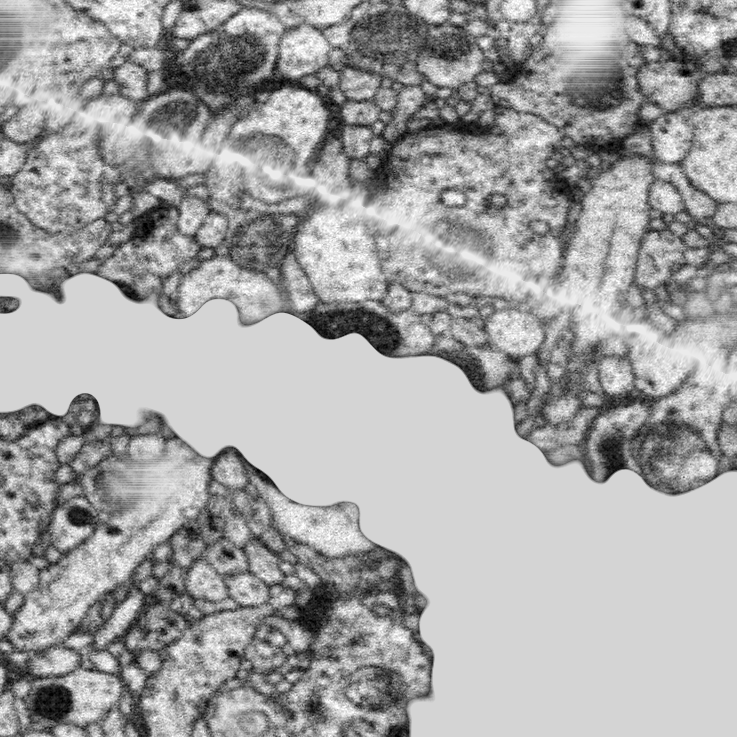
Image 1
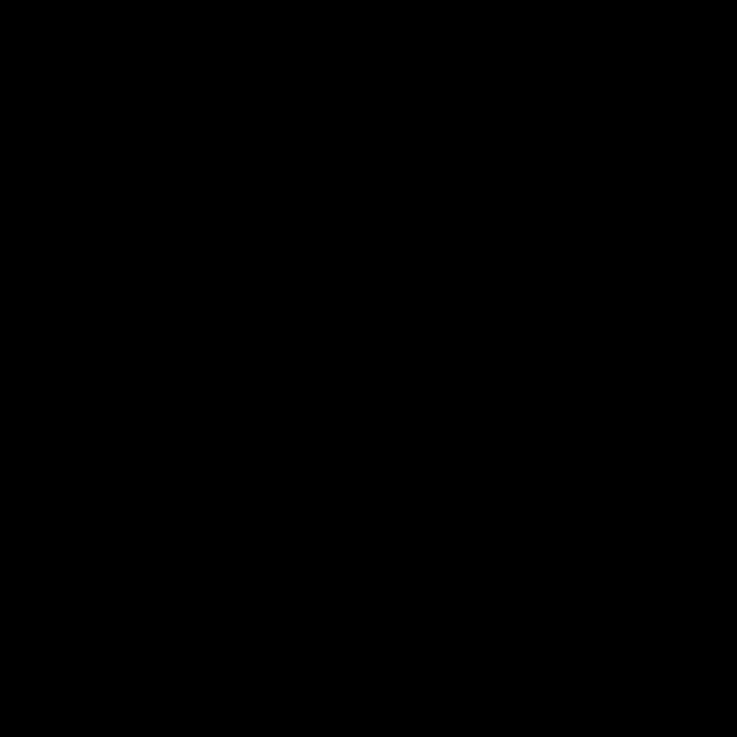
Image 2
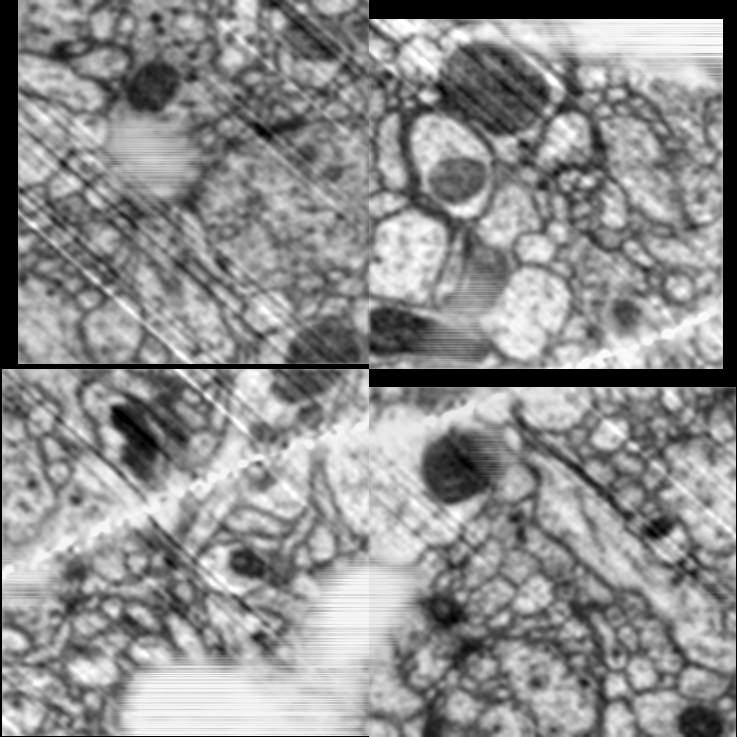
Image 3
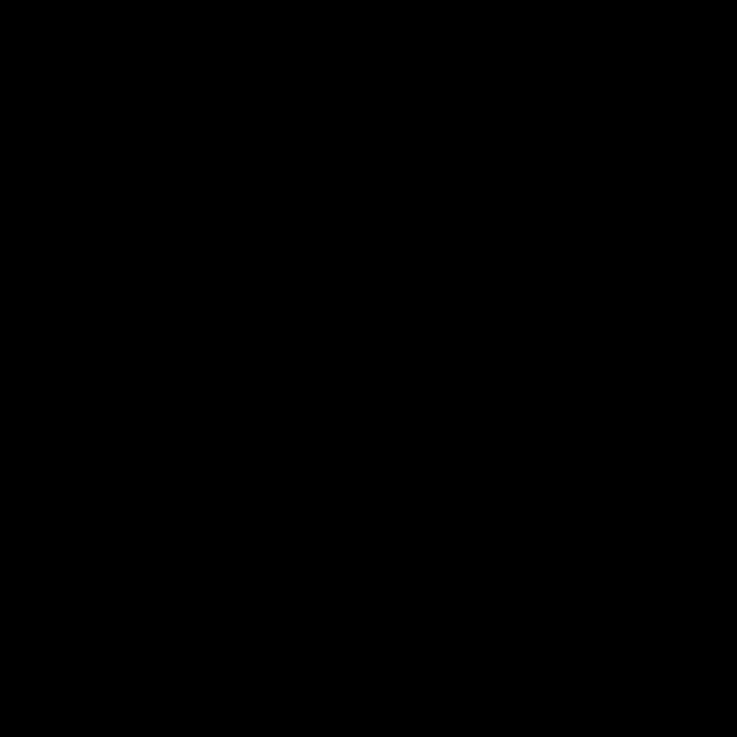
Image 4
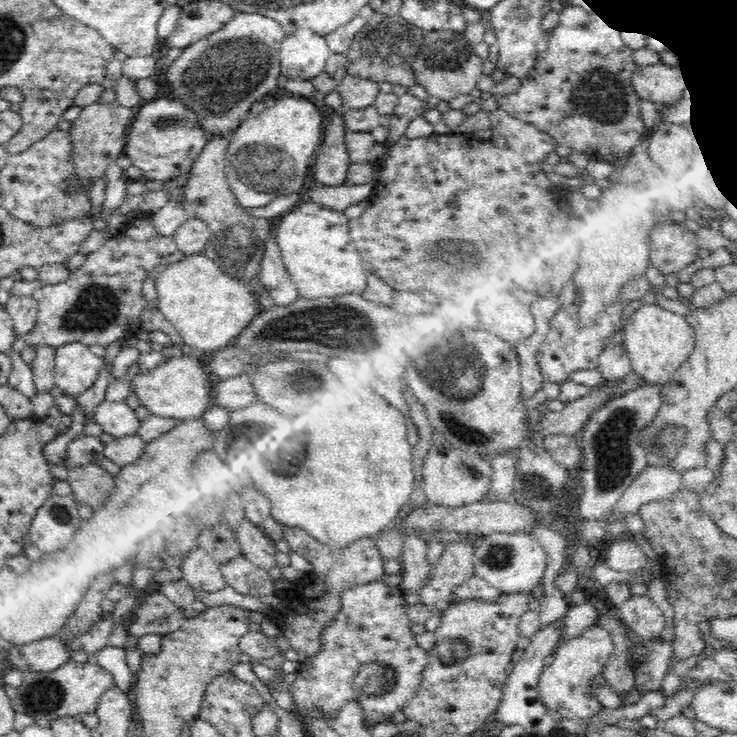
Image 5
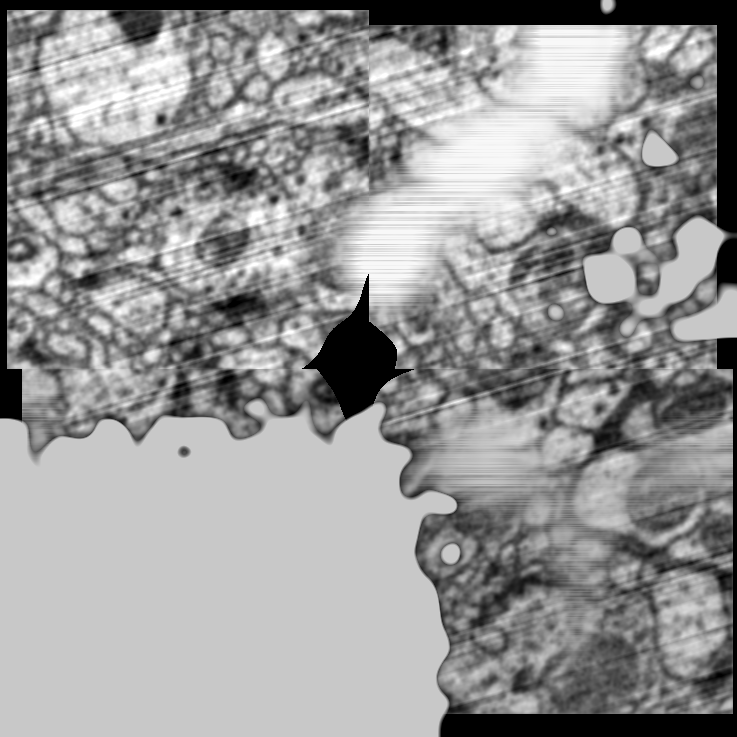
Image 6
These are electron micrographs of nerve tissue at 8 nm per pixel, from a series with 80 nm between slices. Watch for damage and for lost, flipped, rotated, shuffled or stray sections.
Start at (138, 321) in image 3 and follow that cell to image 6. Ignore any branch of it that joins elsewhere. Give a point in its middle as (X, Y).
(502, 221)

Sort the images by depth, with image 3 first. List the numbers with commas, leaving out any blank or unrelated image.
3, 5, 1, 6

